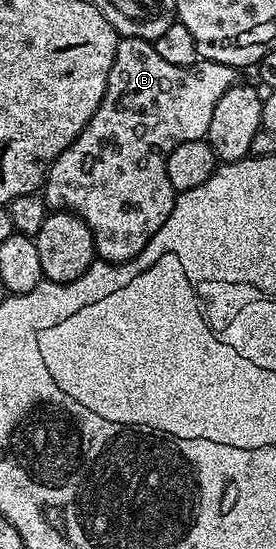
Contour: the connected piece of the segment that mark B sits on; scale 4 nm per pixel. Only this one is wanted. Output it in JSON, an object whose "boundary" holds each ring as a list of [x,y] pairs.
{"boundary":[[[119,37],[116,56],[112,60],[112,68],[108,72],[108,84],[104,88],[104,96],[100,100],[92,120],[88,120],[88,124],[80,132],[80,136],[76,136],[74,143],[52,163],[50,171],[46,173],[44,197],[47,207],[51,211],[69,210],[72,214],[79,214],[86,221],[88,228],[92,232],[94,249],[101,261],[113,264],[132,260],[148,244],[148,240],[152,240],[152,236],[156,236],[156,232],[160,232],[164,220],[168,220],[168,216],[174,207],[176,192],[168,180],[168,168],[166,167],[168,156],[176,147],[188,140],[205,139],[208,132],[208,124],[212,124],[212,108],[216,108],[216,100],[220,100],[220,96],[224,96],[224,92],[228,87],[235,85],[239,81],[238,74],[239,71],[235,67],[228,64],[220,64],[219,62],[199,60],[191,66],[168,64],[157,54],[154,43],[145,42],[143,38]]]}

